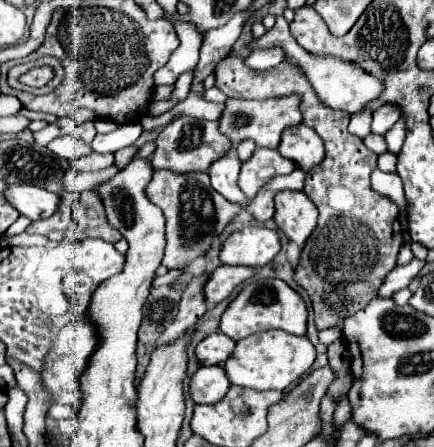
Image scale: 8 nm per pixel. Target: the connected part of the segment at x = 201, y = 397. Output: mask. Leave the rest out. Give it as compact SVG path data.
M201 366L189 382L189 394L195 404L215 404L229 390L227 374L221 366Z

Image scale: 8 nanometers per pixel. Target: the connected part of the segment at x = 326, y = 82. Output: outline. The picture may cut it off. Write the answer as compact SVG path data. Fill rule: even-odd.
M277 15L275 17L275 26L273 30L269 30L265 36L249 42L249 50L257 50L257 48L273 48L273 44L281 44L281 48L285 48L285 60L289 60L289 64L301 68L301 72L305 74L305 78L309 80L311 88L315 90L317 98L327 106L327 108L333 108L333 110L343 110L343 112L349 112L349 114L355 114L359 112L369 100L377 98L383 90L383 82L365 74L361 68L355 68L353 64L349 62L343 62L343 60L337 60L333 56L311 56L309 52L305 52L297 42L295 38L291 36L289 32L289 24L285 20L283 15Z

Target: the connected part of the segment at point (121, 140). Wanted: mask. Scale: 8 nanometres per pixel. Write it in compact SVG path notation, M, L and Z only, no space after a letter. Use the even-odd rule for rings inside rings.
M139 122L133 124L123 124L121 128L109 132L109 134L97 134L95 140L91 142L91 148L99 154L107 154L107 152L117 152L125 146L131 146L137 142L137 138L141 136L143 128Z

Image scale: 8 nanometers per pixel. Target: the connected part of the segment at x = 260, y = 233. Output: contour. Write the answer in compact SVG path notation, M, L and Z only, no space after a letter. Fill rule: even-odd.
M247 226L243 232L233 232L221 246L221 264L261 268L279 252L275 230L263 226Z

